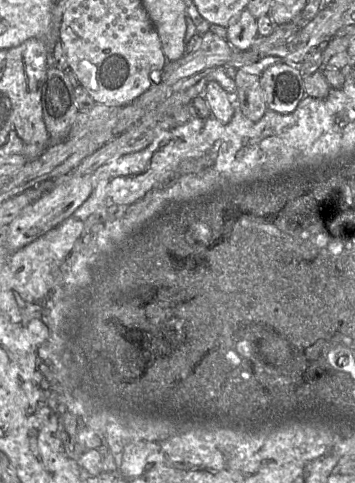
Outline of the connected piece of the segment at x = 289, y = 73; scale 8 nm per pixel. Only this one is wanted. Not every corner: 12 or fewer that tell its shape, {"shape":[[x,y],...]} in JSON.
{"shape":[[298,66],[260,75],[267,108],[290,114],[306,96]]}

